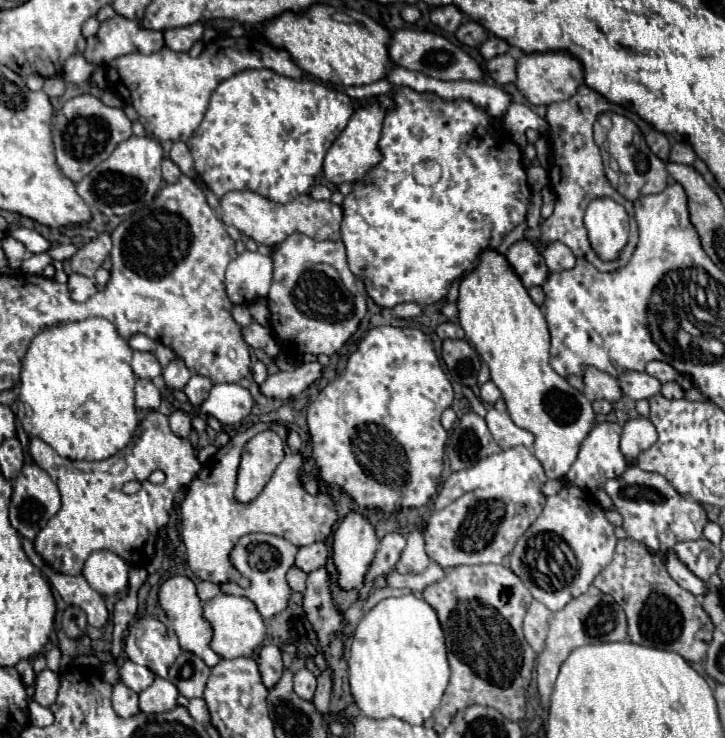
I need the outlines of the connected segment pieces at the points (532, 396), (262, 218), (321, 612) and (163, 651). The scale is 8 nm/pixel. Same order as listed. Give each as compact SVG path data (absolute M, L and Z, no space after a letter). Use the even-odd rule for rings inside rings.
M488 250L488 252L482 252L482 254L480 254L480 266L478 266L476 270L472 270L468 276L464 276L464 280L460 282L458 310L460 310L460 326L464 328L468 342L472 342L472 344L474 344L476 352L478 352L478 354L482 356L482 360L488 364L488 368L490 368L490 378L492 378L492 382L498 386L498 390L502 392L502 398L504 398L504 402L506 402L506 406L508 406L510 418L514 420L514 424L516 424L516 426L526 428L526 430L530 430L530 432L536 436L536 440L534 440L534 456L542 462L546 476L548 476L548 478L564 478L564 476L566 476L566 472L570 470L570 466L574 464L576 456L578 456L578 448L580 448L582 440L588 436L590 428L594 426L594 418L596 418L596 416L594 416L594 410L592 410L590 400L588 400L588 398L586 398L580 390L572 388L572 386L566 382L566 378L558 376L558 374L552 370L552 366L550 366L550 362L548 362L548 360L550 360L550 356L548 356L548 348L550 348L550 334L548 334L548 326L546 326L544 314L542 314L542 312L540 312L540 308L532 302L532 298L528 296L526 288L520 284L520 278L512 272L512 268L508 266L508 262L506 262L506 258L504 258L502 254L498 254L498 252L494 252L494 250Z
M236 190L220 198L220 204L222 204L222 212L220 212L222 222L238 228L242 234L256 240L258 244L276 246L294 232L302 232L314 240L340 240L342 208L326 200L316 202L308 194L302 194L288 204L276 204L256 192Z
M318 568L308 574L304 590L304 612L312 622L320 644L330 644L340 628L340 614L330 600L326 568Z
M144 616L130 626L124 650L134 664L150 668L160 678L168 676L168 668L182 652L176 634L150 616Z

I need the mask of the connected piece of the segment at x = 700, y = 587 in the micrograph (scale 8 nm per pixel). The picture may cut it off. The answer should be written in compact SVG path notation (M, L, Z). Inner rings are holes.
M672 550L666 552L666 566L670 576L686 590L690 590L694 596L702 596L706 594L706 584L696 577L686 565L684 565Z

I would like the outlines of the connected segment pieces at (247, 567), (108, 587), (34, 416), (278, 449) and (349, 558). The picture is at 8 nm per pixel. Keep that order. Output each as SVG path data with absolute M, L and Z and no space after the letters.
M248 534L248 536L242 536L242 540L232 550L230 558L232 558L232 564L250 580L250 586L240 588L234 582L224 582L220 586L222 592L234 594L234 596L246 596L248 600L252 600L256 604L262 618L272 618L274 614L282 612L288 606L292 590L290 590L290 586L286 582L286 572L294 564L296 552L298 552L298 548L294 544L290 544L288 540L280 538L280 536L272 536L272 534Z
M92 552L84 564L82 576L88 580L88 584L92 584L92 588L96 588L96 592L114 596L128 586L128 564L114 552Z
M86 318L82 322L64 322L44 328L34 336L20 376L18 418L30 436L50 444L60 456L70 460L106 460L128 446L138 428L134 406L134 372L130 368L132 350L106 318Z
M266 430L248 440L238 466L238 480L234 490L236 502L242 504L252 502L268 484L282 458L284 448L276 432Z
M348 514L334 532L332 560L342 590L358 590L374 560L378 546L372 524L360 514Z

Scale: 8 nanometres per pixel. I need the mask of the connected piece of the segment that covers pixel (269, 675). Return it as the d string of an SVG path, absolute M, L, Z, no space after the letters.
M272 644L262 646L258 666L260 666L260 674L262 674L264 686L266 686L266 688L272 688L272 686L280 680L280 676L282 676L282 672L284 672L280 648L276 648L276 646L272 646Z

